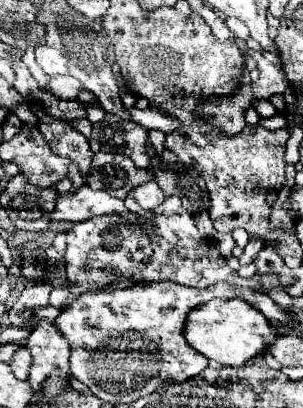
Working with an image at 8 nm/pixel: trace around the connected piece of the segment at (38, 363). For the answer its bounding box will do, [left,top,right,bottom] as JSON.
[27,320,69,392]

